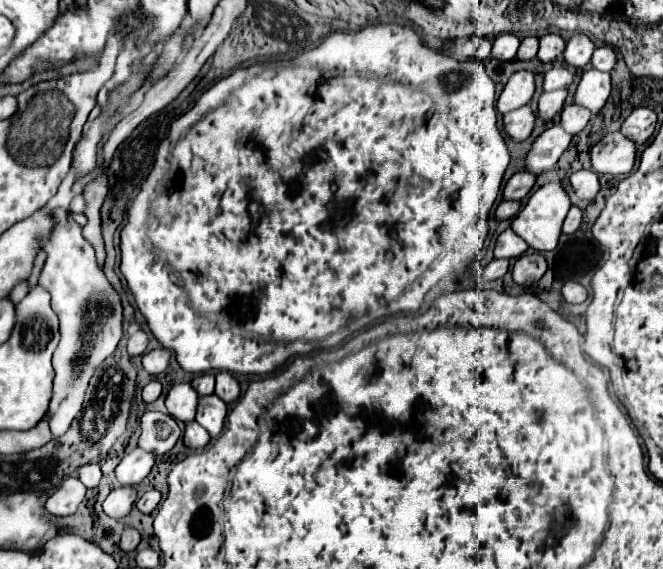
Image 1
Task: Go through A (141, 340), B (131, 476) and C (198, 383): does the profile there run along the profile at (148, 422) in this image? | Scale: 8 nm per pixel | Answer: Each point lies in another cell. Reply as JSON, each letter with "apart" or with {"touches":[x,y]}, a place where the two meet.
{"A":"apart","B":{"touches":[148,451]},"C":"apart"}

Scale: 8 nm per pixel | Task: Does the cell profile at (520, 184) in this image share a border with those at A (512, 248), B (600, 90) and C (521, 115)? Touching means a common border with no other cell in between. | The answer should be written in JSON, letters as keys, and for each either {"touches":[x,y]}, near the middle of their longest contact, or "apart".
{"A":"apart","B":"apart","C":"apart"}

